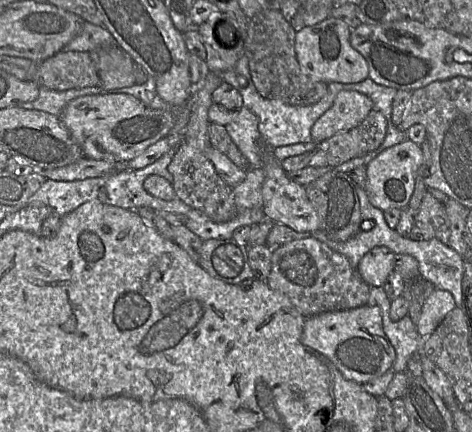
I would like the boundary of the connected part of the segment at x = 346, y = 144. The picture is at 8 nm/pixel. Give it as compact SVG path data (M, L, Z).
M372 109L360 125L317 143L311 151L285 159L281 162L281 166L285 172L294 172L307 167L328 167L330 170L333 170L335 167L342 165L346 161L360 157L377 149L384 141L386 132L387 120L385 116L378 109Z

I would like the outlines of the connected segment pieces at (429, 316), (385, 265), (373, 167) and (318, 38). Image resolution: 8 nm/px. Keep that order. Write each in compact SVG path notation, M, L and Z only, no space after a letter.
M435 289L426 299L416 329L422 338L430 336L441 321L456 308L453 295L445 290Z
M375 247L359 262L358 272L369 286L383 287L394 267L395 254L386 247Z
M407 139L401 143L389 147L367 166L367 184L365 191L370 203L385 211L389 208L405 209L414 192L416 176L424 163L424 155L421 146Z
M327 17L322 22L296 32L295 51L302 72L312 81L358 83L369 77L366 59L350 44L351 28L342 20Z

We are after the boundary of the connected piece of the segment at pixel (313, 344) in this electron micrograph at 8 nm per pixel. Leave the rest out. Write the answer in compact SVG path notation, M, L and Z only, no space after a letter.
M364 305L307 317L301 342L328 358L344 378L360 385L392 370L396 359L396 351L383 332L382 311L378 306Z

